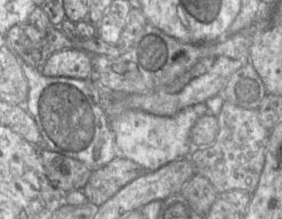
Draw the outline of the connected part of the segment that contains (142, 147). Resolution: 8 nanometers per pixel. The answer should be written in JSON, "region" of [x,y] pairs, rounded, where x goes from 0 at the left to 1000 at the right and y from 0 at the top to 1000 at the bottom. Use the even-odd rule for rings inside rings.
{"region":[[[727,470],[670,484],[613,530],[557,530],[500,502],[443,502],[387,543],[418,708],[493,749],[514,781],[553,781],[610,735],[670,721],[688,680],[674,644],[677,589],[695,553],[738,511]]]}

